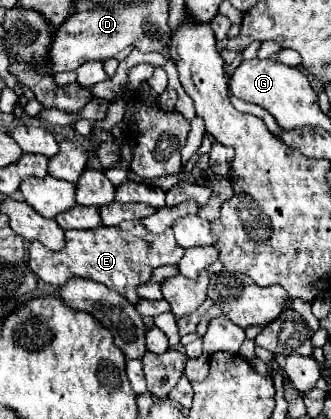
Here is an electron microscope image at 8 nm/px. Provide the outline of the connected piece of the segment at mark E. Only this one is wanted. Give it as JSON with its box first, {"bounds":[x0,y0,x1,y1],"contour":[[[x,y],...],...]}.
{"bounds":[28,222,184,304],"contour":[[[124,222],[112,228],[100,226],[96,230],[68,230],[66,246],[60,252],[52,252],[40,242],[32,242],[28,248],[28,266],[40,280],[50,286],[60,288],[72,278],[86,278],[116,290],[130,304],[138,304],[142,298],[136,294],[136,288],[150,282],[154,268],[164,264],[178,264],[182,256],[184,248],[176,244],[172,230],[154,236],[142,226],[142,222]]]}

